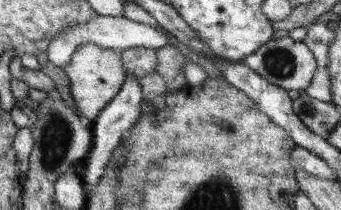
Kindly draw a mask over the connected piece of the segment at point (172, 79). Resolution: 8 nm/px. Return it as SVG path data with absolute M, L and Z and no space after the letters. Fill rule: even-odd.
M165 45L157 49L156 74L159 74L166 84L166 93L173 93L184 88L186 83L181 66L197 59L194 55L187 56L173 45Z

